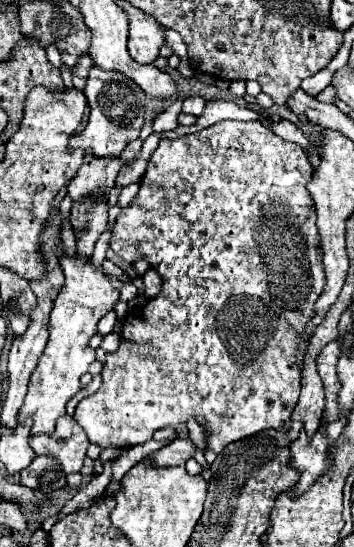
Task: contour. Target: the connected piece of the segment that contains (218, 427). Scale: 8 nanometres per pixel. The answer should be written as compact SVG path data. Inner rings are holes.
M223 120L219 124L213 124L201 132L187 134L175 140L163 138L157 146L157 150L151 154L147 172L141 180L141 188L131 202L129 208L125 208L115 222L115 228L111 232L111 250L125 262L139 262L147 260L151 268L155 268L163 280L159 296L151 298L141 308L133 308L125 320L121 330L121 344L115 352L107 352L105 366L101 372L103 384L101 388L85 396L77 408L75 408L75 420L85 430L89 442L95 442L101 450L115 446L119 450L131 448L135 444L143 444L153 438L153 432L165 426L177 428L179 424L187 424L189 420L203 418L203 432L205 432L205 444L215 454L223 452L227 442L243 440L247 436L253 436L263 430L279 430L289 432L291 428L291 414L299 400L301 390L301 376L299 366L295 364L295 336L303 330L303 324L311 318L311 308L315 300L319 298L319 292L323 290L325 276L323 276L323 264L319 264L319 236L315 226L315 202L307 190L307 184L313 178L313 166L309 162L307 150L303 150L295 142L287 142L273 134L269 128L265 128L259 120L255 122L235 122L235 120Z

